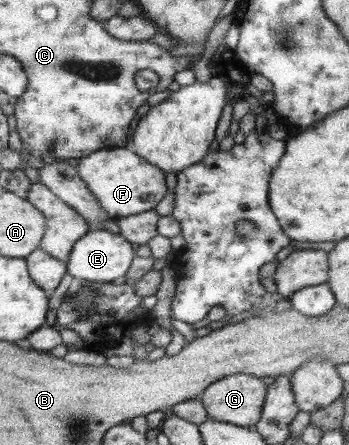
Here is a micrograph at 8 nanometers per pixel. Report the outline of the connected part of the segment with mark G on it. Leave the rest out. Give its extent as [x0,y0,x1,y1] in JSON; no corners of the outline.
[199,374,268,427]

